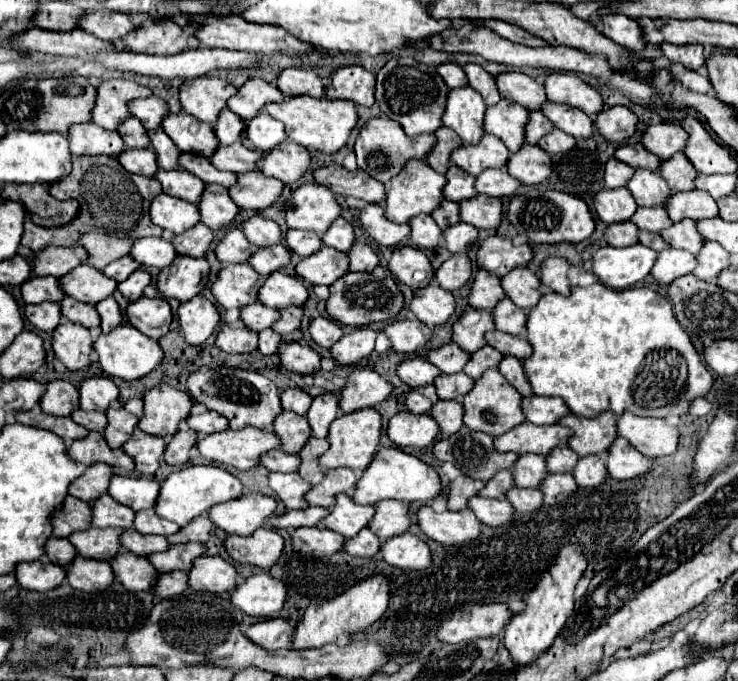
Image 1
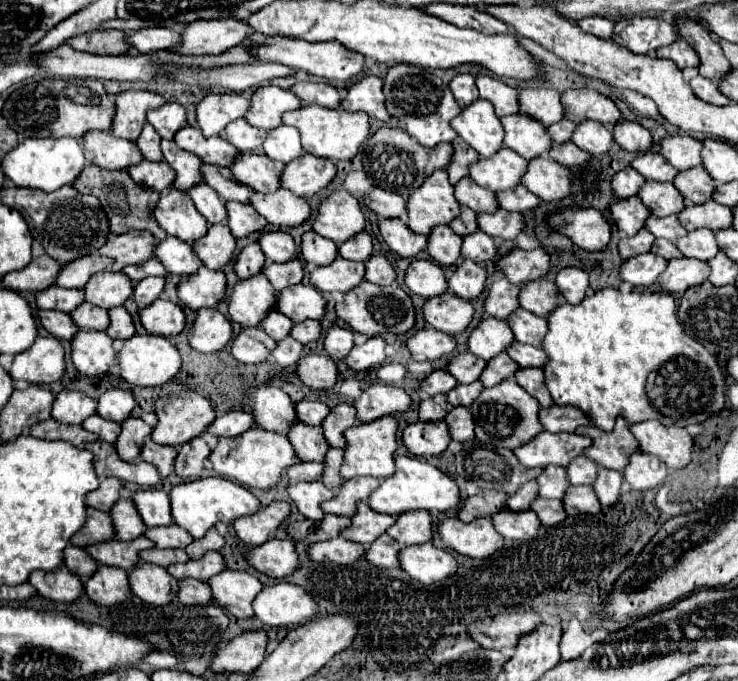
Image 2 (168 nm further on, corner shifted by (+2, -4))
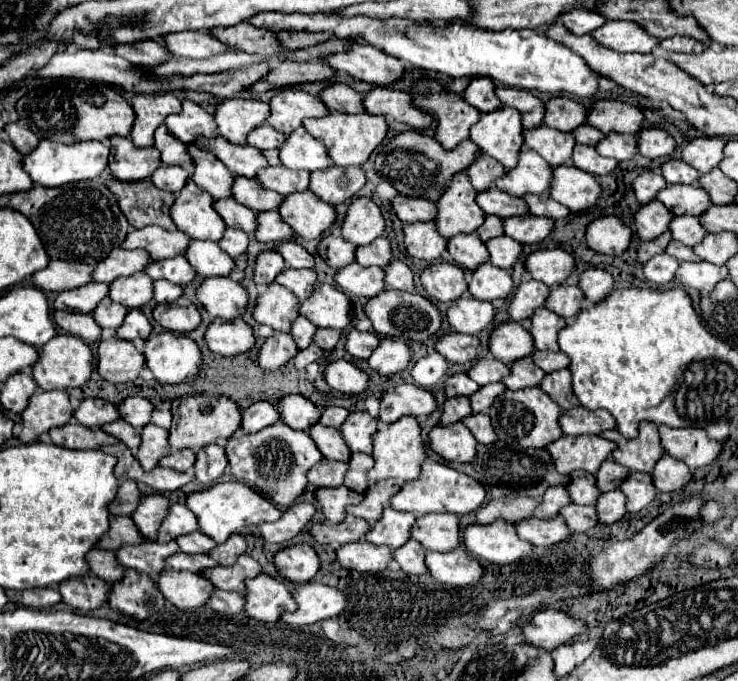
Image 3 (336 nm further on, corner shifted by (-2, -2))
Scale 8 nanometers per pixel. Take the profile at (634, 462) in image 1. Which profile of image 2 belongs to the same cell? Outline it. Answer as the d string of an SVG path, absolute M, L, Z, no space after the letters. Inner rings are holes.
M635 453L631 455L631 461L623 471L623 475L625 475L625 483L631 489L643 491L643 489L659 487L669 475L669 469L667 465L663 465L663 461L659 461L657 457L651 457L649 453Z

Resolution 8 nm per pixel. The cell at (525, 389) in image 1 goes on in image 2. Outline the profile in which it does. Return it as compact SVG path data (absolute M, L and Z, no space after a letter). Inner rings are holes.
M535 367L521 369L515 375L515 381L519 385L523 385L523 389L527 393L531 393L541 403L541 407L551 407L553 405L551 395L547 393L547 387L543 387L543 369L535 369Z

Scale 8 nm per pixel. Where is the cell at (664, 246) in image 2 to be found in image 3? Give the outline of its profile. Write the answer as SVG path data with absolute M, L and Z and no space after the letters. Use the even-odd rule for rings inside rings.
M671 241L665 251L667 251L669 255L673 255L675 259L677 259L677 257L695 257L693 251L691 251L691 247L687 247L687 245L679 243L679 241Z

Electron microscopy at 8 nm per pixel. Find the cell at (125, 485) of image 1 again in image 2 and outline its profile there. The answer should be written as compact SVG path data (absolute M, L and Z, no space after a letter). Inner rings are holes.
M145 489L145 491L137 491L133 495L133 501L147 527L159 527L159 525L173 523L171 503L169 503L167 493L157 491L157 489Z

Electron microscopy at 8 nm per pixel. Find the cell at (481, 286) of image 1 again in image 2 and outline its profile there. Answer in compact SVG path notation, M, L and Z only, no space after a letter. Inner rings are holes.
M501 277L489 287L489 295L485 299L485 311L491 317L507 319L515 309L519 309L519 291L521 285L513 285L507 277Z

